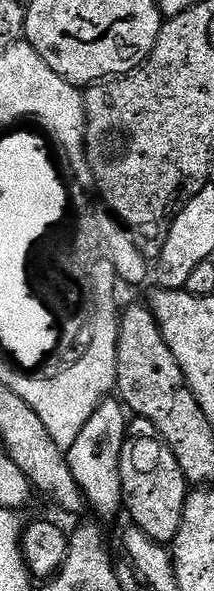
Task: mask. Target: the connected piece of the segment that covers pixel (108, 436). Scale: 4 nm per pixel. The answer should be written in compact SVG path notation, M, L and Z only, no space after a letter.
M110 397L103 400L99 409L91 413L91 421L83 425L79 437L75 437L75 445L67 448L69 468L75 481L85 494L86 504L94 507L101 515L113 515L123 507L121 498L121 454L127 426L126 408L120 398Z

